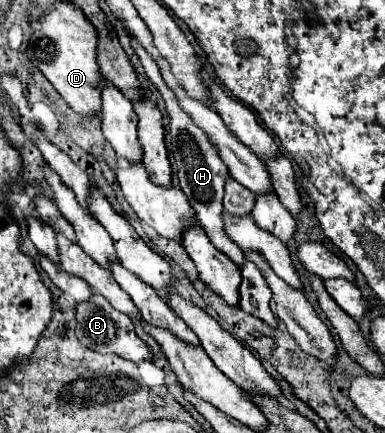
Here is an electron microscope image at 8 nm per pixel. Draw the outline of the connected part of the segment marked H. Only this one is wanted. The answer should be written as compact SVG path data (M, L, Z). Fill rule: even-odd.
M131 39L131 45L135 49L135 53L141 59L141 65L145 67L145 73L149 77L149 81L159 89L163 101L165 101L165 111L169 115L169 133L171 133L171 153L175 159L175 167L177 167L177 177L179 177L179 187L183 189L183 193L187 195L191 207L195 209L195 217L199 221L199 225L205 229L207 237L213 241L213 245L225 253L231 261L235 261L239 267L243 263L243 251L225 235L223 231L223 221L221 221L221 211L223 211L223 185L227 181L227 167L221 163L221 159L217 157L215 149L211 147L207 135L197 129L197 125L189 119L189 115L179 107L175 95L171 93L171 89L163 83L161 73L157 63L151 59L151 55L135 41Z

